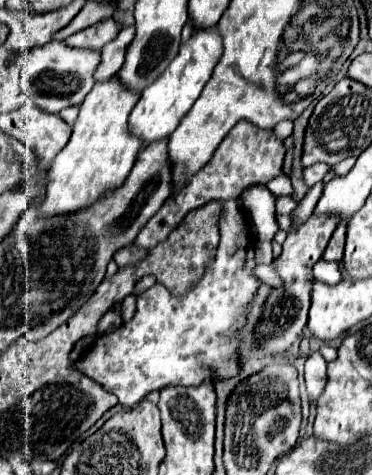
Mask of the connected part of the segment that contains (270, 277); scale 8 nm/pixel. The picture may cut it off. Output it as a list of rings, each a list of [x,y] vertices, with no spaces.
[[[258,266],[258,268],[256,268],[256,274],[258,274],[258,278],[260,278],[262,282],[266,282],[270,288],[282,288],[282,286],[284,286],[282,278],[278,276],[278,272],[276,272],[272,266]]]

